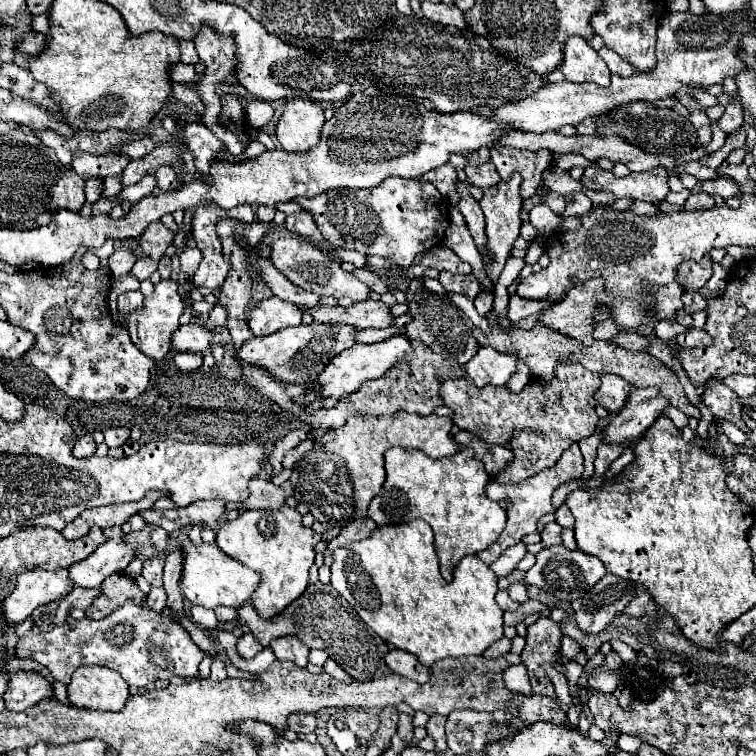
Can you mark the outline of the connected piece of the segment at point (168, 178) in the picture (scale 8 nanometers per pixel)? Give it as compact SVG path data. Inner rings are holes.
M160 166L160 170L156 170L156 180L160 190L172 190L178 186L180 174L176 172L174 166Z

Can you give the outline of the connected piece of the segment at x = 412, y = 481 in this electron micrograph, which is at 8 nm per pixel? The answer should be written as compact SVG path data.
M470 446L452 454L450 458L446 456L446 458L438 458L438 460L426 456L420 450L404 450L404 448L390 448L384 454L384 458L386 458L386 482L384 482L380 494L370 502L368 516L378 526L404 524L414 518L426 520L434 530L434 544L436 544L436 552L440 558L442 576L446 582L452 582L456 564L468 554L486 550L492 542L496 542L496 538L500 536L500 532L506 526L506 512L500 508L498 502L488 500L484 494L484 488L490 480L490 476L484 472L484 464L474 458L474 450Z

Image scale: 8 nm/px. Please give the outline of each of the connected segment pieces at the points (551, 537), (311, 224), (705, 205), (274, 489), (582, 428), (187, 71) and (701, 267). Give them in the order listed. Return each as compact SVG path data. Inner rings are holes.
M550 522L550 524L546 524L546 528L540 532L542 542L544 542L546 548L550 548L550 546L554 546L554 544L562 544L560 534L562 534L562 526L560 526L558 522Z
M302 210L298 214L286 216L286 228L290 232L294 232L298 236L304 236L308 240L314 240L314 242L322 242L324 240L322 234L320 234L320 230L316 228L316 222L314 222L312 214L306 212L306 210Z
M704 192L690 194L690 198L684 204L684 210L690 210L690 212L692 210L708 210L708 208L714 208L714 198Z
M252 478L252 482L250 482L250 496L248 496L248 500L244 500L244 506L246 506L246 510L254 510L254 508L278 510L286 502L286 499L293 494L294 489L289 481L284 482L280 486L274 486L266 478Z
M560 362L560 366L556 366L554 380L532 380L520 394L512 394L506 386L476 388L470 378L458 378L446 380L440 386L440 398L444 406L454 412L454 424L460 430L468 430L488 442L508 446L516 454L514 462L504 472L494 476L494 480L508 484L554 466L572 442L588 438L594 432L598 424L596 412L582 410L582 414L572 414L572 394L594 394L598 390L596 376L598 374L584 370L580 364Z
M178 62L176 66L170 68L170 78L172 78L172 82L190 84L190 82L196 78L196 70L194 70L194 66L190 66L190 64Z
M704 256L700 262L684 262L678 270L678 282L684 290L700 290L712 276L712 260Z

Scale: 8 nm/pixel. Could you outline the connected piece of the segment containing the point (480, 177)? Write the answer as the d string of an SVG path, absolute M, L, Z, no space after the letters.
M484 162L480 166L470 166L468 164L464 168L464 172L466 172L470 184L480 186L480 188L488 188L488 186L492 186L492 184L496 184L500 180L500 176L498 176L496 168L492 166L492 162Z

